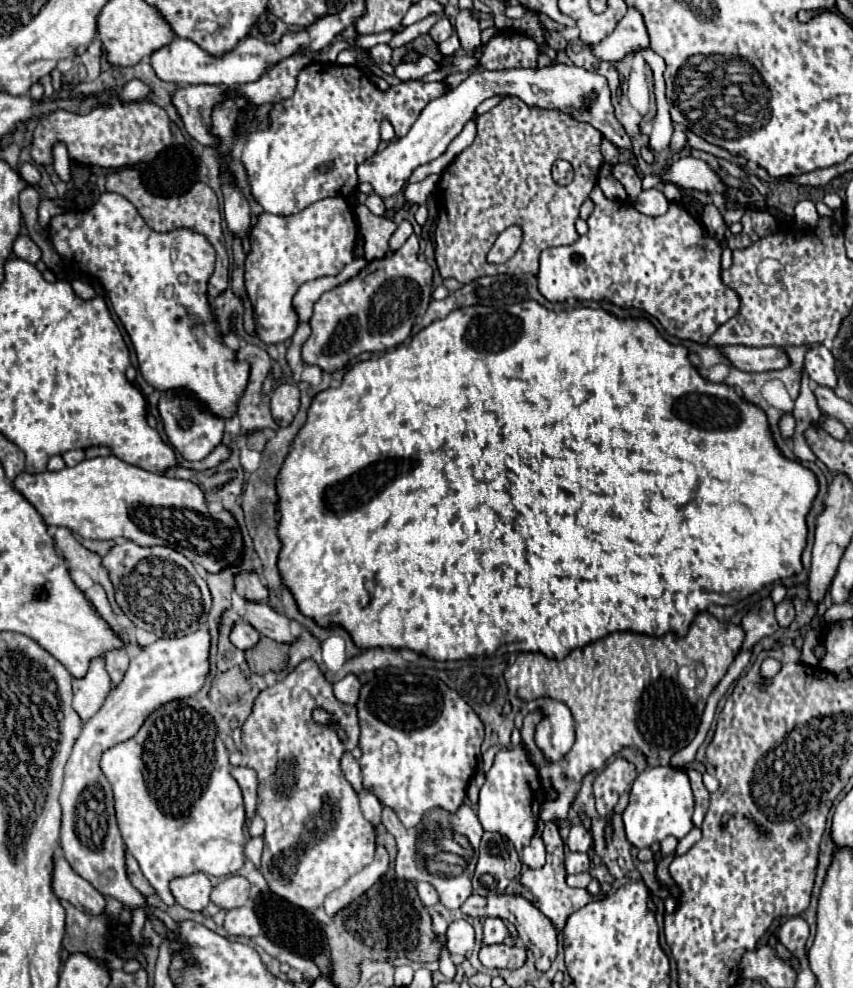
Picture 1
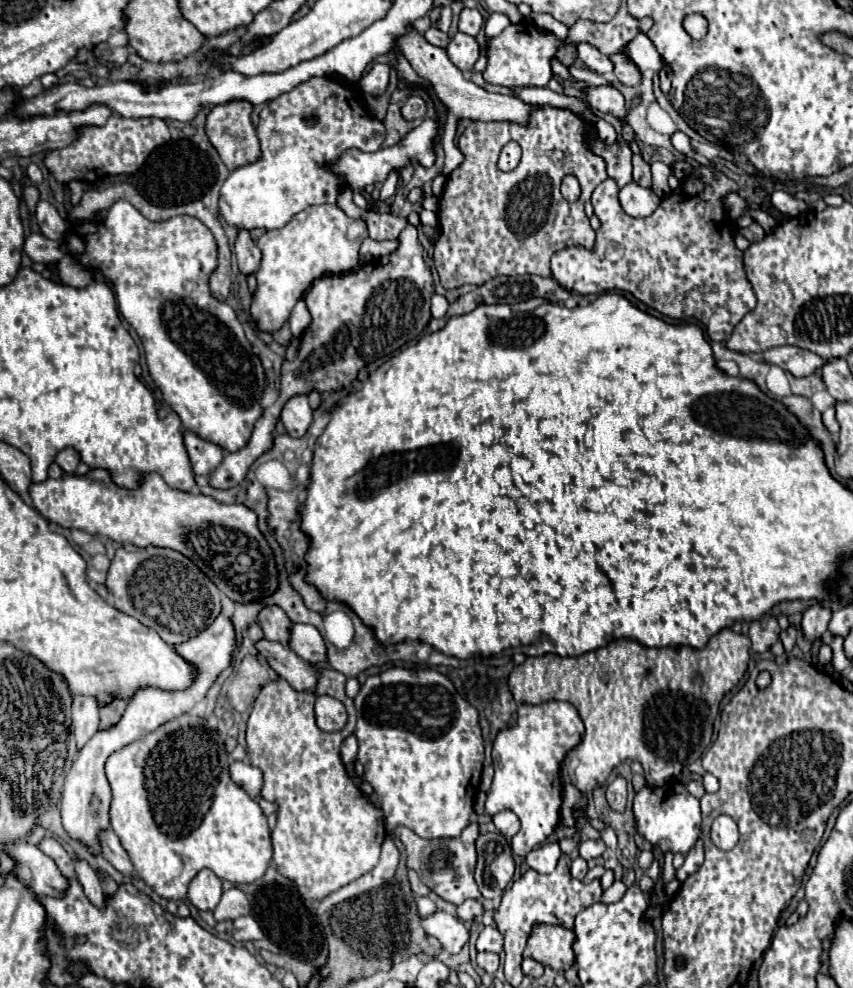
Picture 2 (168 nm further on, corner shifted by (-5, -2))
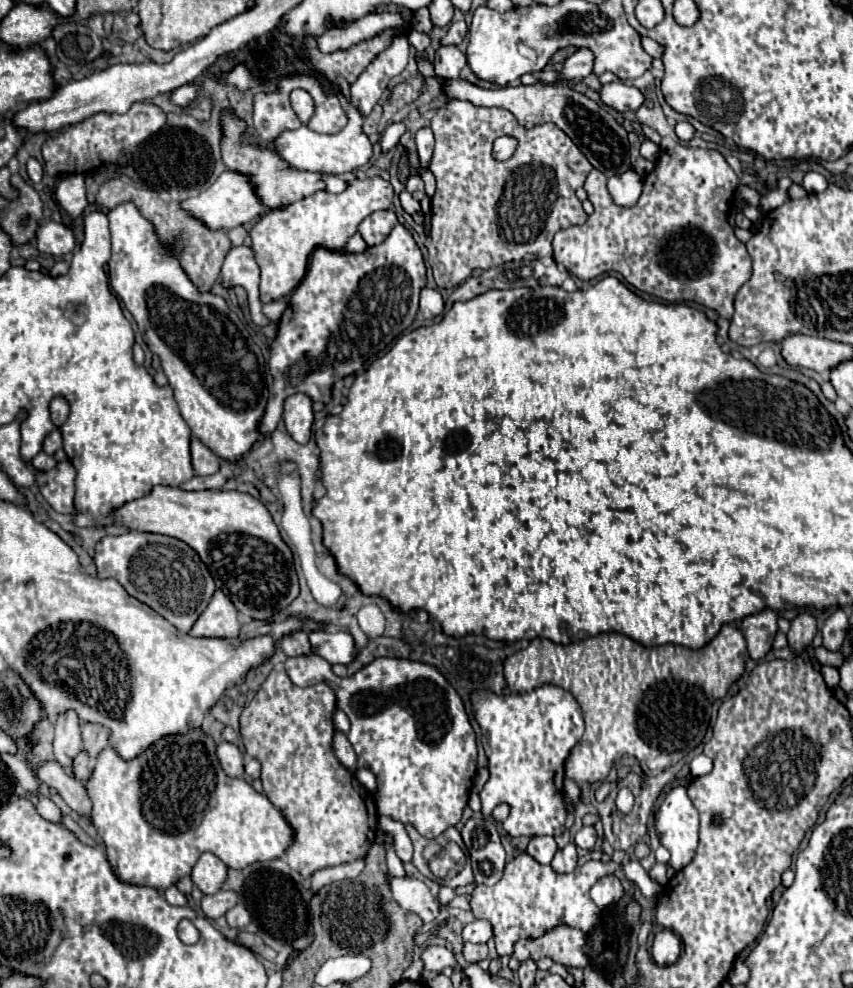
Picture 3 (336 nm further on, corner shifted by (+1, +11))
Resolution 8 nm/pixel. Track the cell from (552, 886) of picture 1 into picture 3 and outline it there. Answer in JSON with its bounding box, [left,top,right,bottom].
[470,854,618,956]

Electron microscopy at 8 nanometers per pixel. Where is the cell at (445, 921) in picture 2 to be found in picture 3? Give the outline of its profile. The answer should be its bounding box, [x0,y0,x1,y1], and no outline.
[388,874,438,922]

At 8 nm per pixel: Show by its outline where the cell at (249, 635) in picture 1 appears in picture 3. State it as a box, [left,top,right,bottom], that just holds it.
[284,654,476,840]

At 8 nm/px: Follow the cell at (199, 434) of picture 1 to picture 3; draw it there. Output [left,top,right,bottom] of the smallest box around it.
[192,438,220,476]

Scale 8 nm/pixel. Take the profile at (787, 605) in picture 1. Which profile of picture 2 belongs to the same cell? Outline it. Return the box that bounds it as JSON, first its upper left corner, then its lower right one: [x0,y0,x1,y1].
[780,623,796,653]

